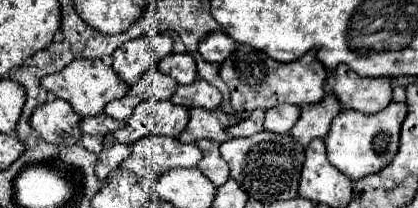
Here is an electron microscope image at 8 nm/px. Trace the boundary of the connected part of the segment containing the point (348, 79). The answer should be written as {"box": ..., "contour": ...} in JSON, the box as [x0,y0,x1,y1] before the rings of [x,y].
{"box":[326,65,392,115],"contour":[[[338,65],[330,71],[326,83],[344,109],[370,115],[382,111],[392,101],[390,79],[362,79],[348,65]]]}

